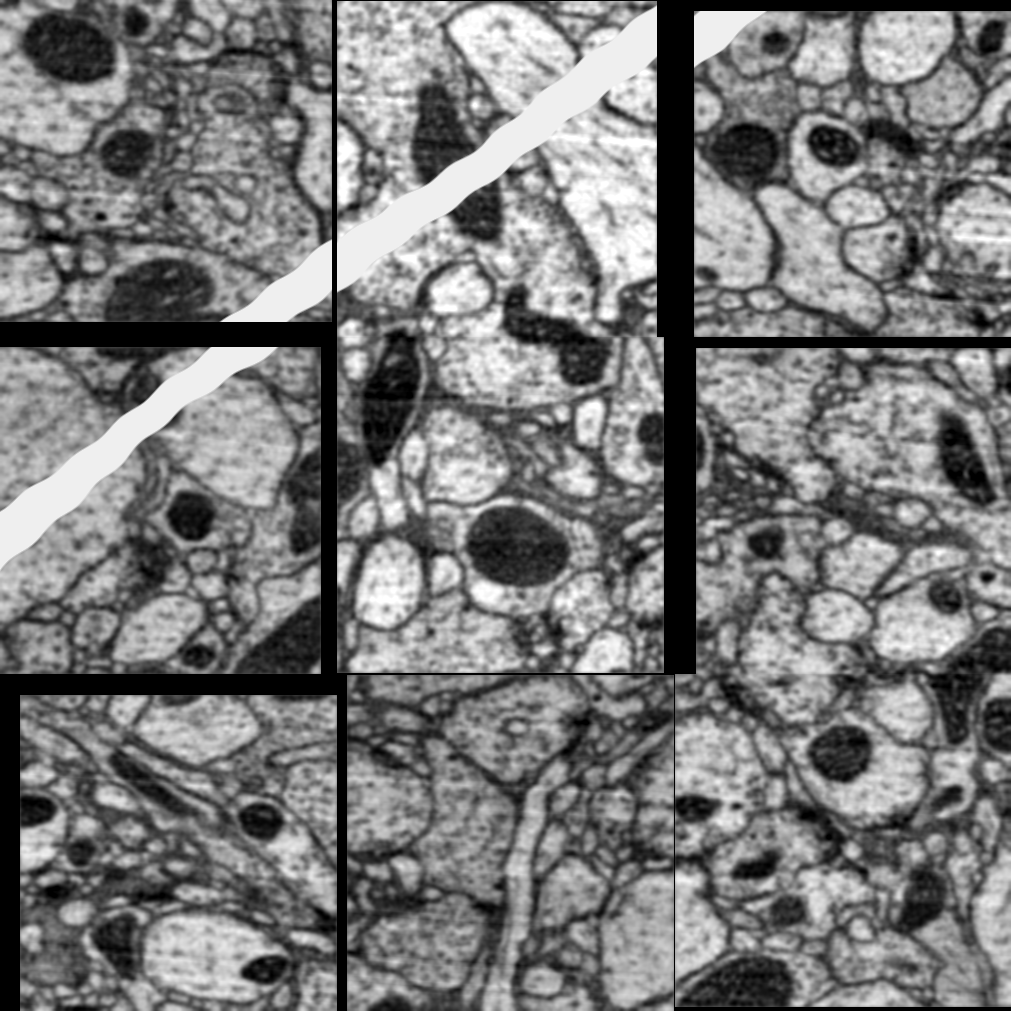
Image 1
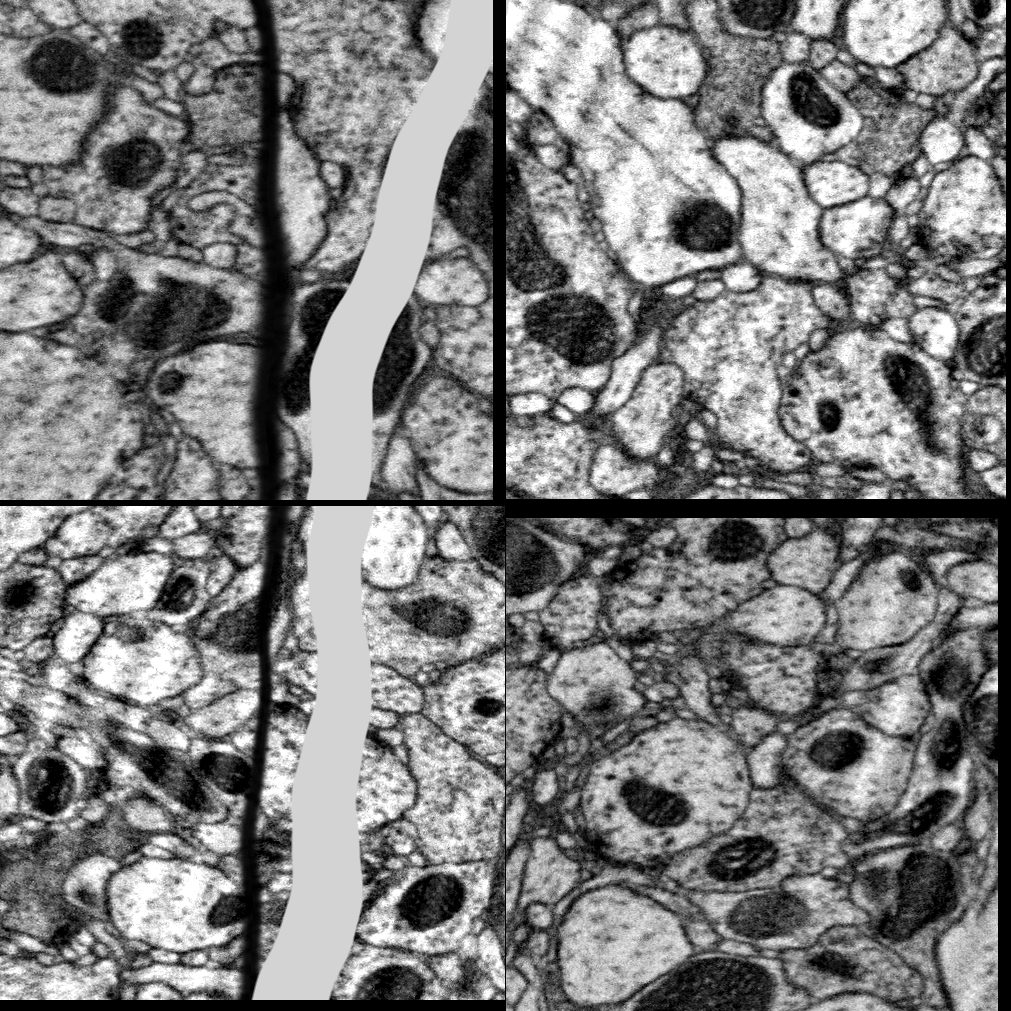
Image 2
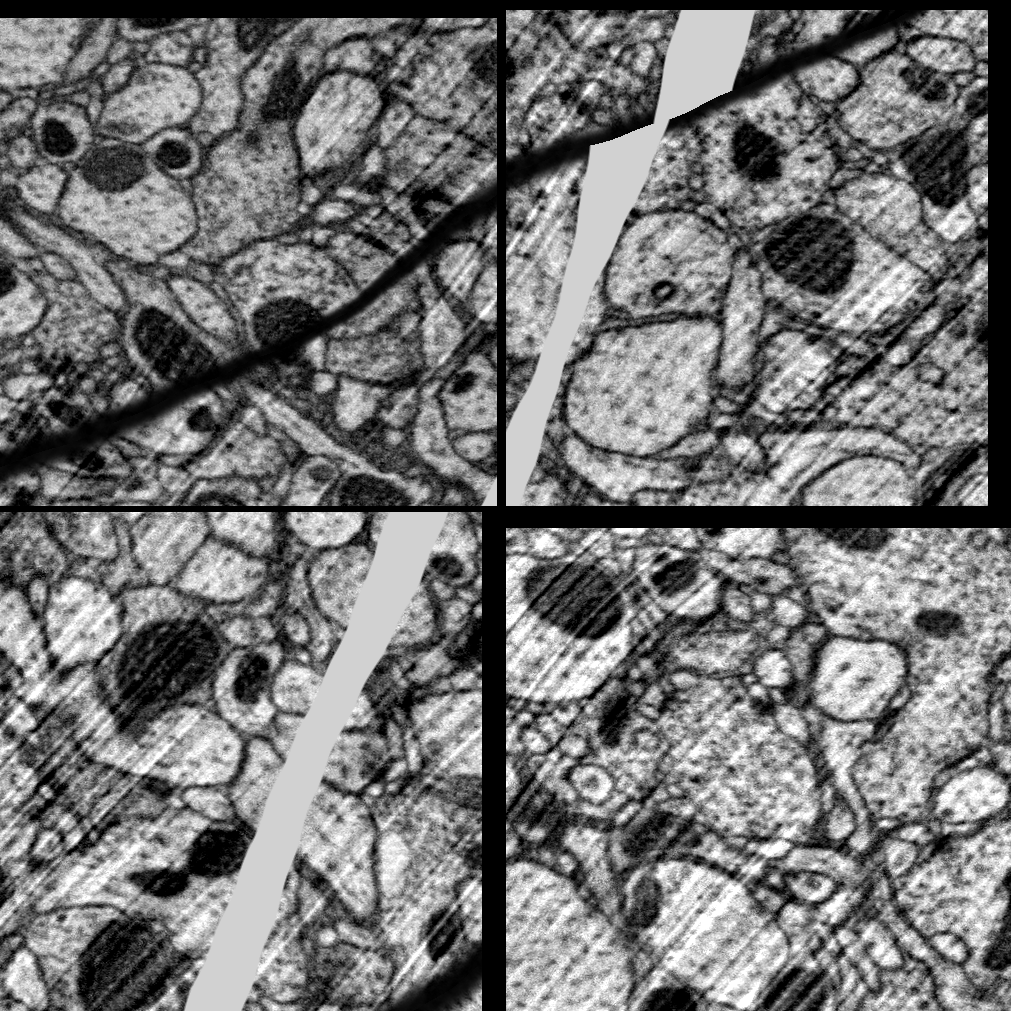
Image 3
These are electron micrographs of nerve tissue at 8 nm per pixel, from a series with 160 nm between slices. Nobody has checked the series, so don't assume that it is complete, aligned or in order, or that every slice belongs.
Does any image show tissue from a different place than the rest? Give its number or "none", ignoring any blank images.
none

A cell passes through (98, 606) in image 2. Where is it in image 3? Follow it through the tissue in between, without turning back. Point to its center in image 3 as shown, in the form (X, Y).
(157, 97)

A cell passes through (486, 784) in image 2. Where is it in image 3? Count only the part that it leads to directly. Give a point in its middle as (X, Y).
(401, 292)

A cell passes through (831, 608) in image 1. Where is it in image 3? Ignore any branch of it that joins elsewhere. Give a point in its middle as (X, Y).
(823, 75)

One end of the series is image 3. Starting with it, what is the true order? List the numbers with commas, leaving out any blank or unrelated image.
3, 1, 2

